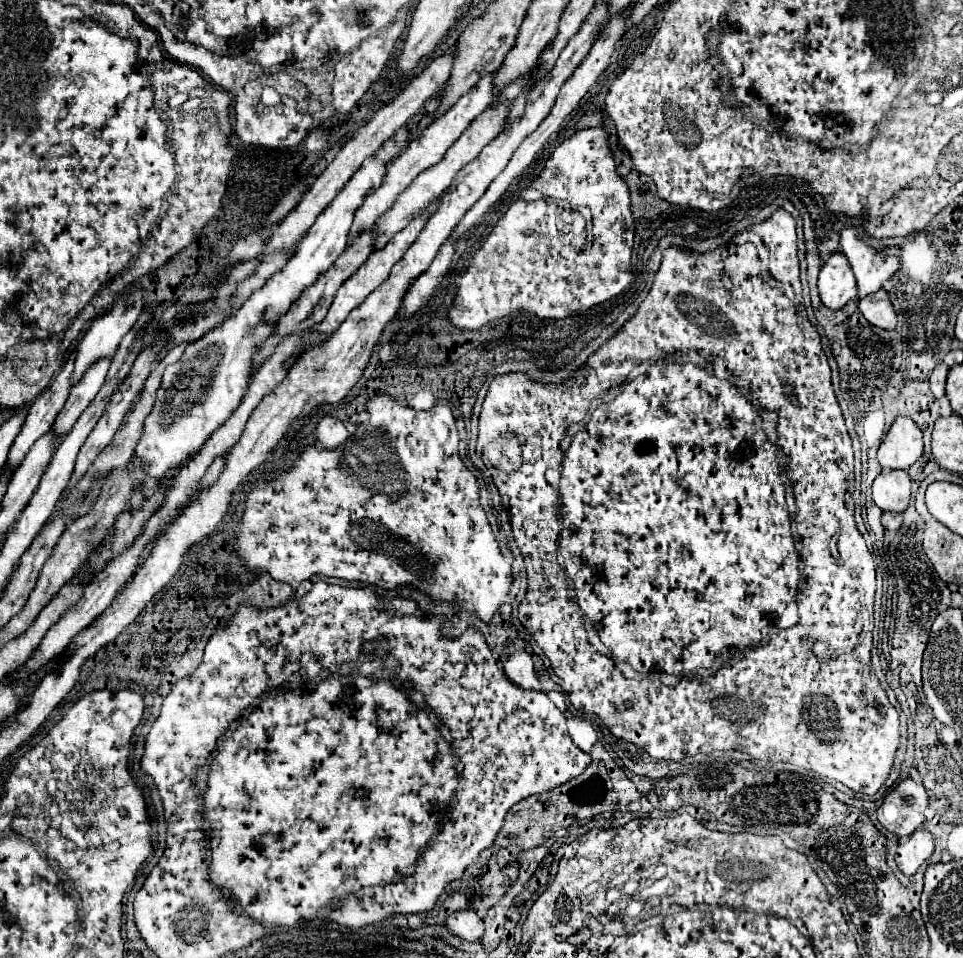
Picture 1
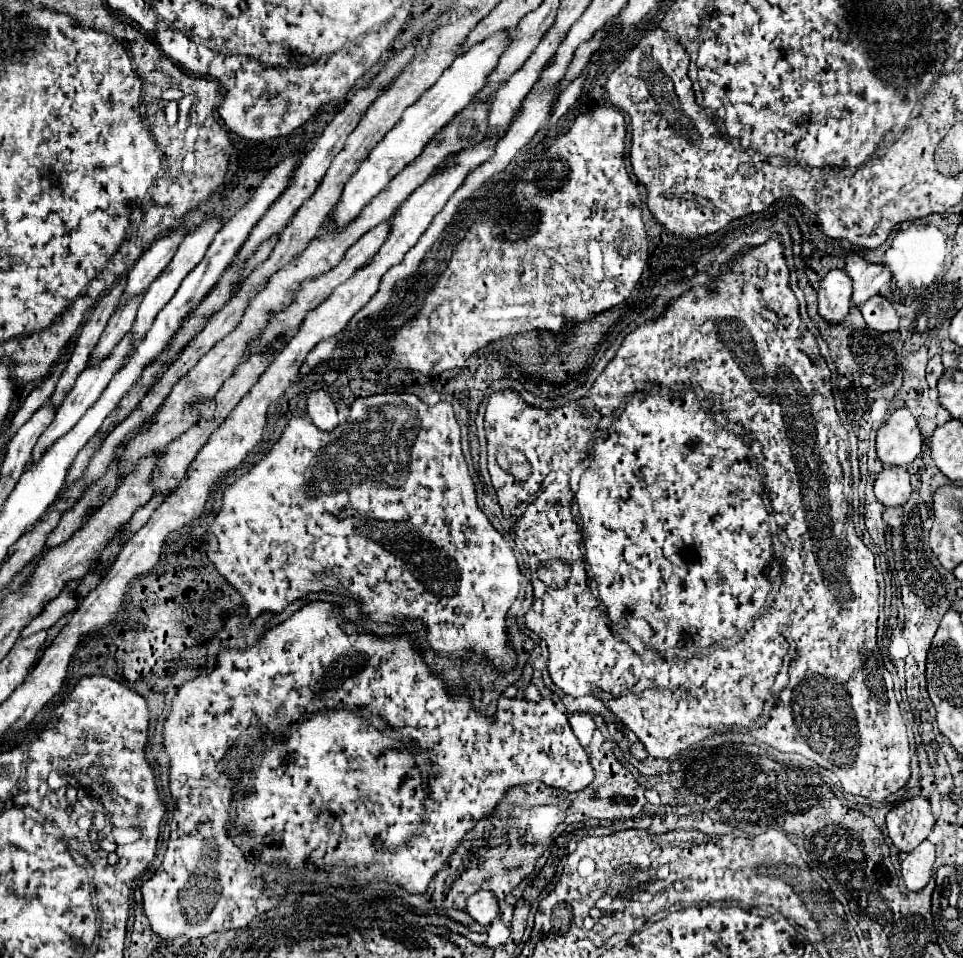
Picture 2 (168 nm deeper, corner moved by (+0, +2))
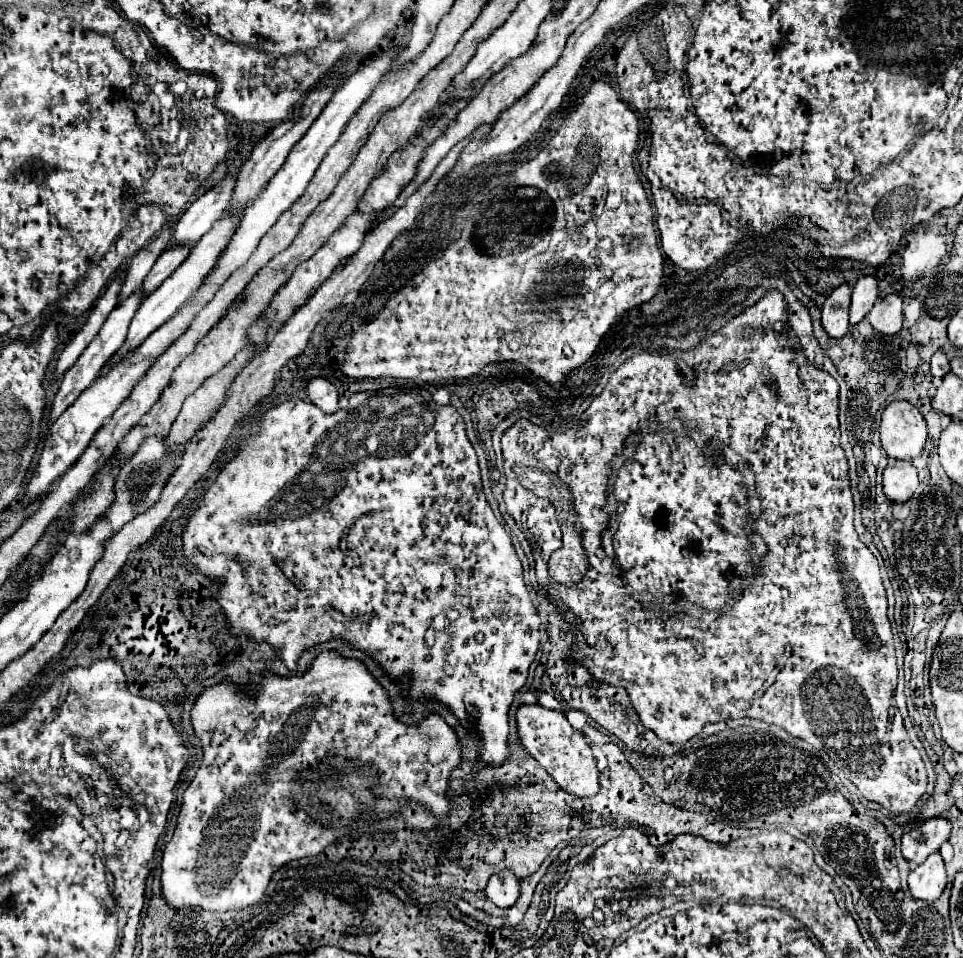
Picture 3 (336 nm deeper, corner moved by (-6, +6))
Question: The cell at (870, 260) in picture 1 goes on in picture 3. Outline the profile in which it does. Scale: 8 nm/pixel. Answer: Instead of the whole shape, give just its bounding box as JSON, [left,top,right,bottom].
[849,275,877,325]

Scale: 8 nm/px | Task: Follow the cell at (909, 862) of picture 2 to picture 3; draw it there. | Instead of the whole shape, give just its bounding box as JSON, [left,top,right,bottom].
[909,853,947,903]

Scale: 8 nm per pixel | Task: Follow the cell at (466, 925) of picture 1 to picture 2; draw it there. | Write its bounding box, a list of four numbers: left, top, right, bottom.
[463,891,499,925]

